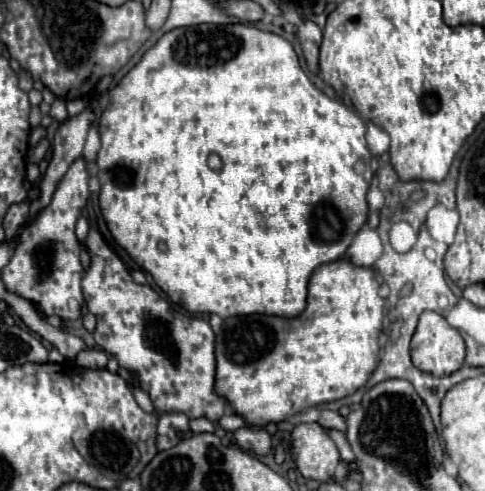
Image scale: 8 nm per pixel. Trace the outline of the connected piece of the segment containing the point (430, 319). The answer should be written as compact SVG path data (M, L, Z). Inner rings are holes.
M425 311L419 317L419 325L411 339L411 359L413 359L413 365L425 373L431 373L435 377L451 375L453 371L461 369L463 361L465 361L463 337L455 327L451 327L445 321L443 315L435 313L435 311Z

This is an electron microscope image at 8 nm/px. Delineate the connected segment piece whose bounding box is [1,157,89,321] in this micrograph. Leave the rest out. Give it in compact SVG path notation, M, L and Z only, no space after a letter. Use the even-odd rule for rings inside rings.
M79 157L69 167L57 191L53 193L51 205L45 207L31 225L23 227L29 217L29 203L37 195L39 195L39 189L35 185L29 191L29 201L11 205L5 215L5 221L3 221L5 237L11 239L19 233L21 243L17 245L9 265L1 271L1 279L11 293L29 299L47 315L59 315L65 321L73 321L81 315L81 303L83 303L81 279L85 271L79 261L79 243L75 237L75 223L81 215L81 209L85 207L89 199L89 173L87 173L85 159Z

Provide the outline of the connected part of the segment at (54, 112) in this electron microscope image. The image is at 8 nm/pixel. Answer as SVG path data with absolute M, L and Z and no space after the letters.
M56 98L51 106L49 111L49 115L53 118L53 120L62 122L67 118L67 110L65 100Z

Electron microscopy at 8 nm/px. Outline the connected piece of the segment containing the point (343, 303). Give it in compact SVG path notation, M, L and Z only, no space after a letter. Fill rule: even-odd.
M339 259L333 263L323 263L315 269L315 273L309 281L307 307L301 315L297 315L293 319L273 317L273 315L239 315L239 317L229 317L223 321L221 331L215 337L215 391L219 391L219 395L227 395L227 403L231 405L231 409L239 417L243 417L243 421L251 427L265 427L267 423L281 423L297 413L303 413L309 407L343 399L347 395L353 395L359 387L363 387L369 381L371 373L375 371L377 355L379 355L381 325L383 325L383 299L379 297L379 283L377 283L373 271L367 267L355 267L345 259Z

